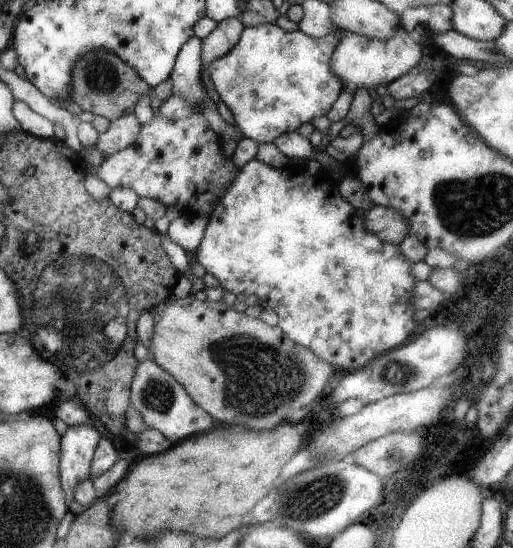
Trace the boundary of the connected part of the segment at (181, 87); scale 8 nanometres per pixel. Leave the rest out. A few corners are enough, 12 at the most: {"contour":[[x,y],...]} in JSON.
{"contour":[[191,36],[176,60],[173,94],[200,111],[207,96],[201,39]]}

